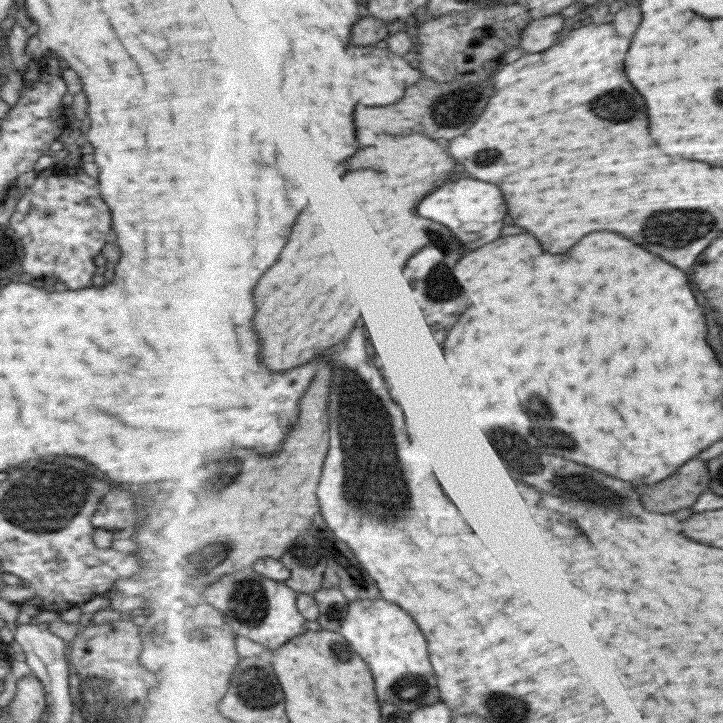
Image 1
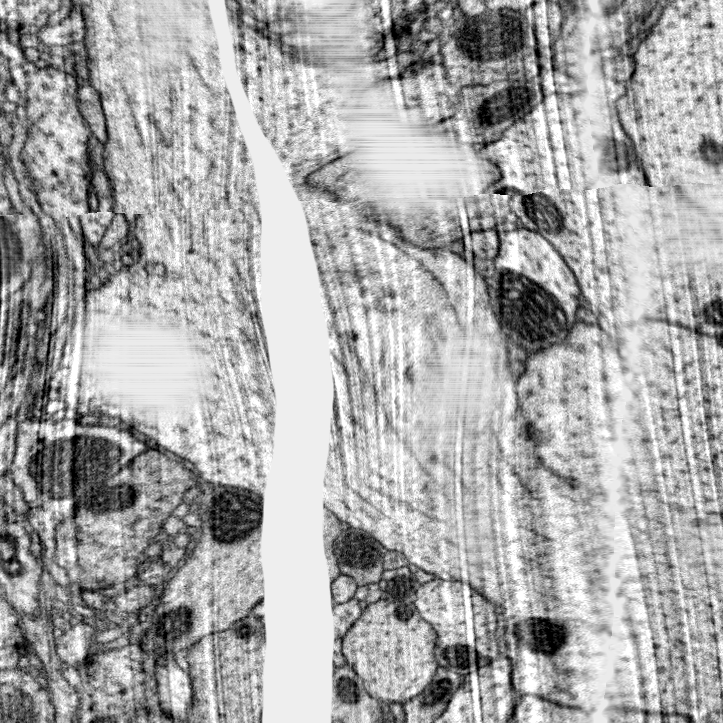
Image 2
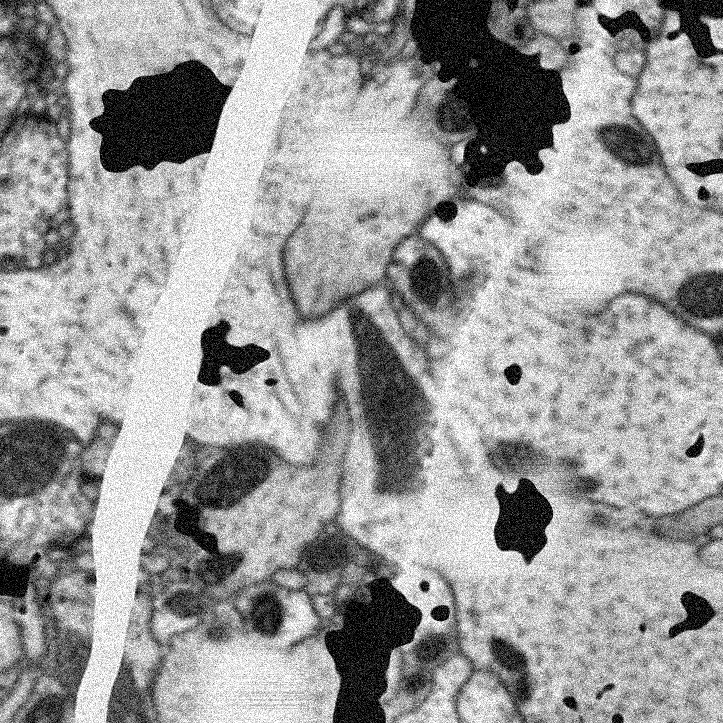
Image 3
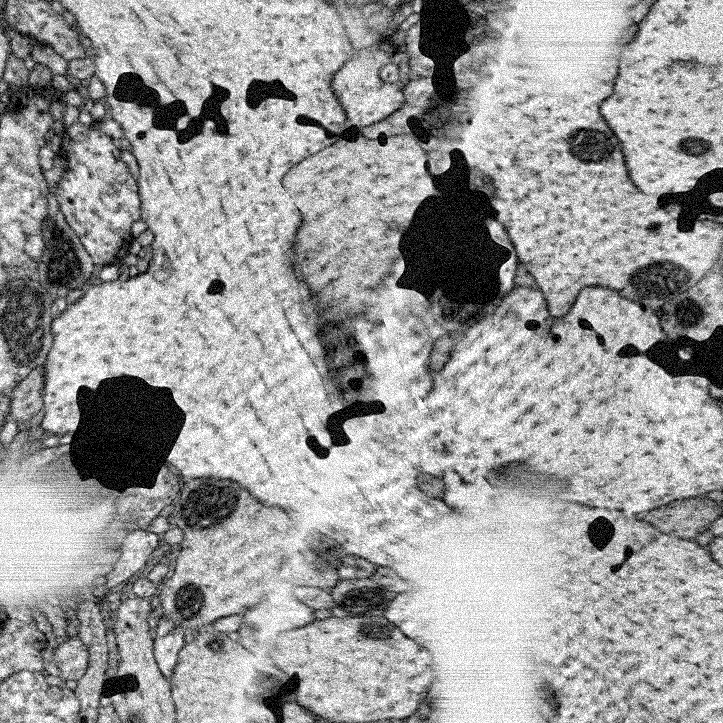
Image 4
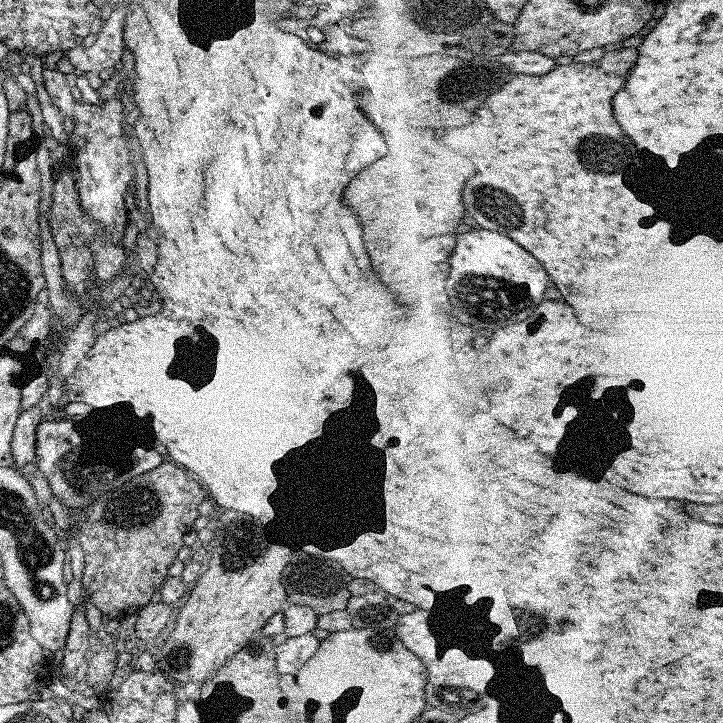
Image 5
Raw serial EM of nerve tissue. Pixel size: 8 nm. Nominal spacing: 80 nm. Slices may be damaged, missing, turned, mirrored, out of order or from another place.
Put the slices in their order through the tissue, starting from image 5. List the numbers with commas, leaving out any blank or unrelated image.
5, 2, 4, 3, 1

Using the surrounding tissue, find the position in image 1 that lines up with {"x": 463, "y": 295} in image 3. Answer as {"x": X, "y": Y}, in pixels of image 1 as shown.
{"x": 453, "y": 252}

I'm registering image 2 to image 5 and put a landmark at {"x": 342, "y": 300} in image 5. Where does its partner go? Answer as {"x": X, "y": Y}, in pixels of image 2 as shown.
{"x": 359, "y": 232}

